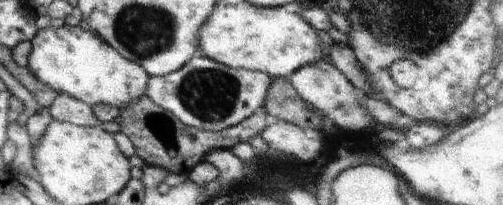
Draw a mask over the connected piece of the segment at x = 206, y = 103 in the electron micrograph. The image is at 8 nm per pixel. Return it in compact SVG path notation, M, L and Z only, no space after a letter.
M197 53L181 69L173 73L168 73L164 76L149 76L145 96L151 99L155 105L170 111L187 127L220 132L241 123L244 119L263 109L263 103L265 103L265 97L269 87L271 87L272 80L266 73L229 67Z

